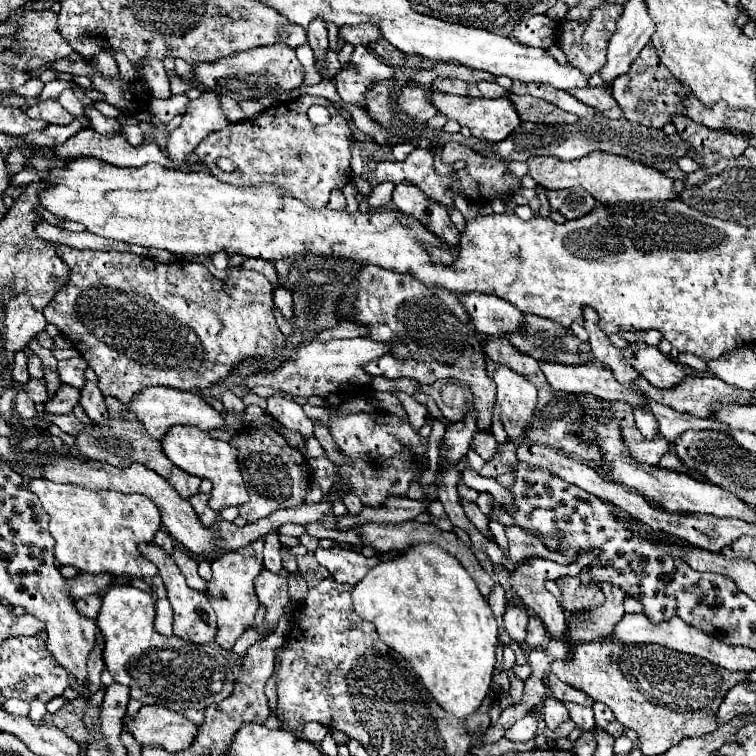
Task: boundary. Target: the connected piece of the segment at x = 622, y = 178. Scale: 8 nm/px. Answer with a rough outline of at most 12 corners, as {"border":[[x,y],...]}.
{"border":[[530,157],[544,189],[598,203],[680,201],[672,179],[628,157]]}

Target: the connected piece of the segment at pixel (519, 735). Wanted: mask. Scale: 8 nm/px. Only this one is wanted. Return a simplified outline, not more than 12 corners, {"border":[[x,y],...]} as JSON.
{"border":[[534,717],[518,719],[506,731],[506,739],[530,741],[536,737],[538,721]]}

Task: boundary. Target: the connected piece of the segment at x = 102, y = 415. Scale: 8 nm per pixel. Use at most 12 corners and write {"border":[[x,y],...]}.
{"border":[[94,381],[82,387],[80,403],[94,423],[108,419],[104,395]]}

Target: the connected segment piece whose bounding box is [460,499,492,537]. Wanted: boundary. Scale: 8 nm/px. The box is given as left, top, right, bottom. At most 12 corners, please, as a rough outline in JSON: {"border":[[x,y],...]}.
{"border":[[460,499],[466,517],[492,537],[488,517],[478,509],[476,503]]}

